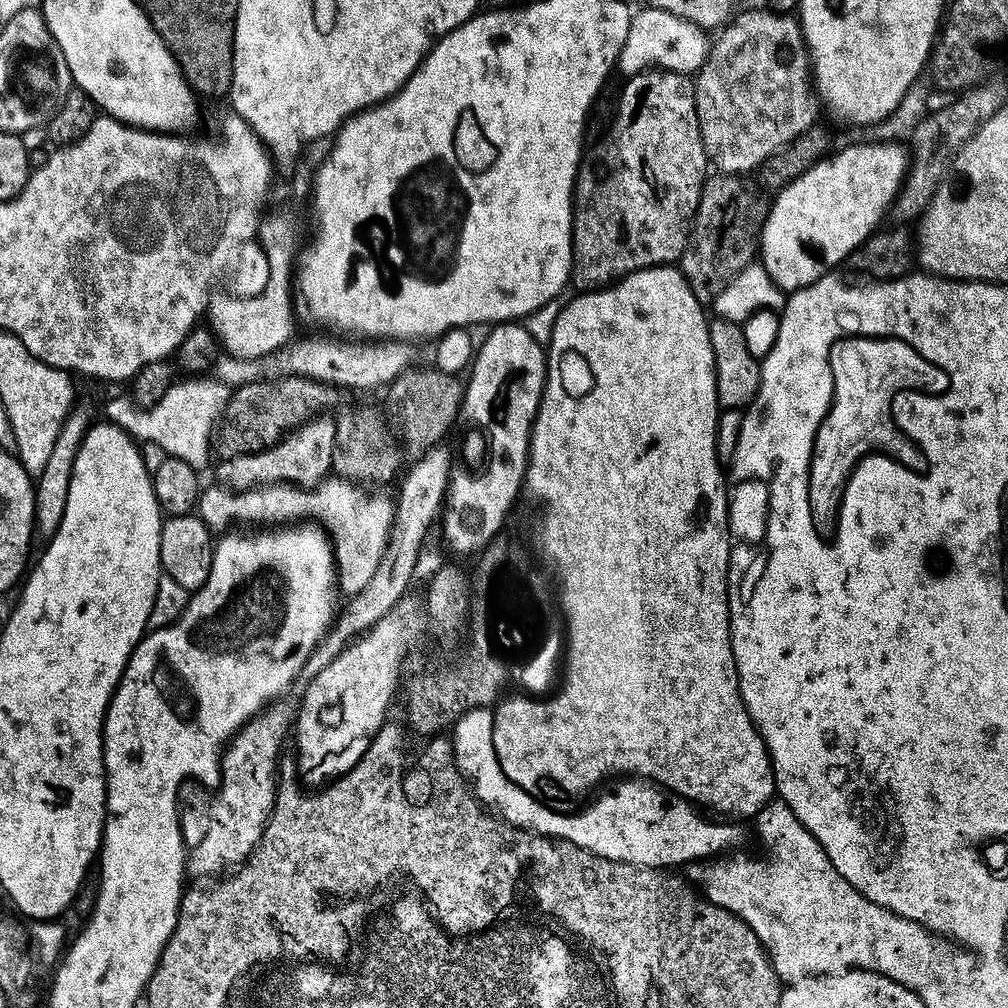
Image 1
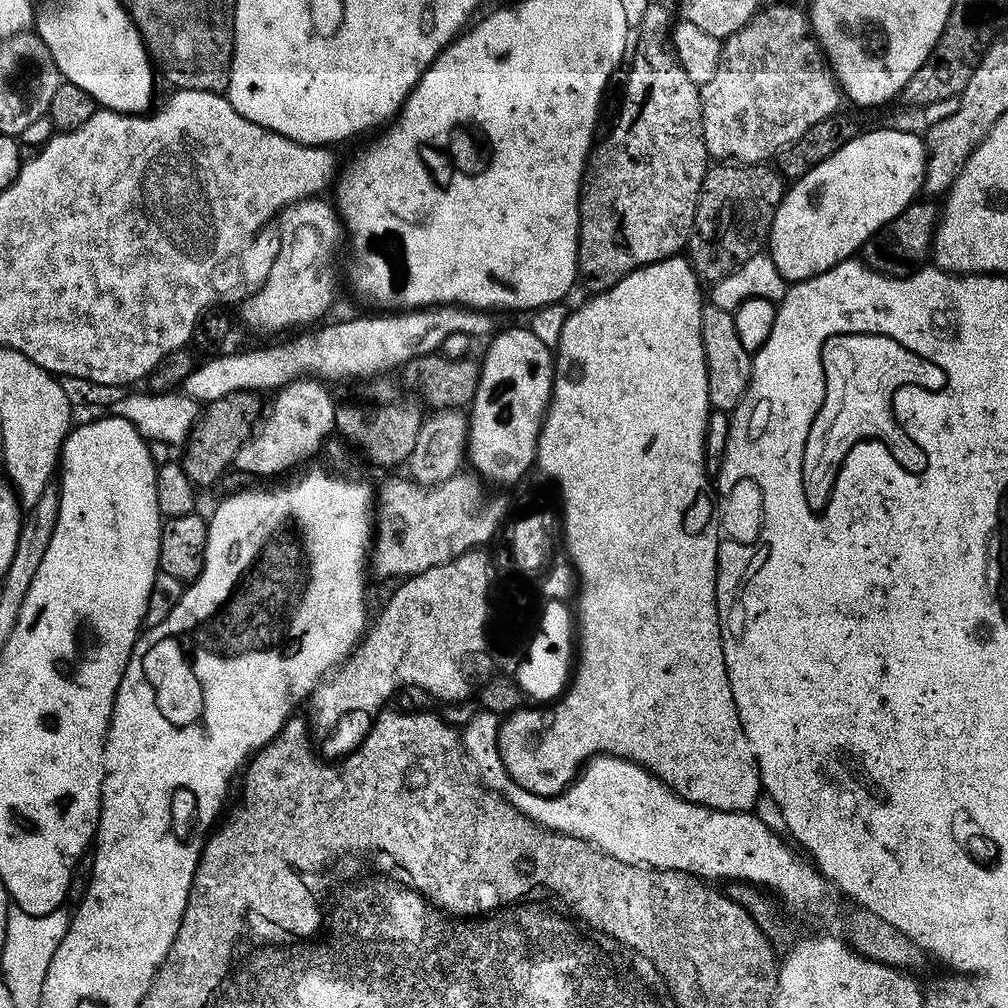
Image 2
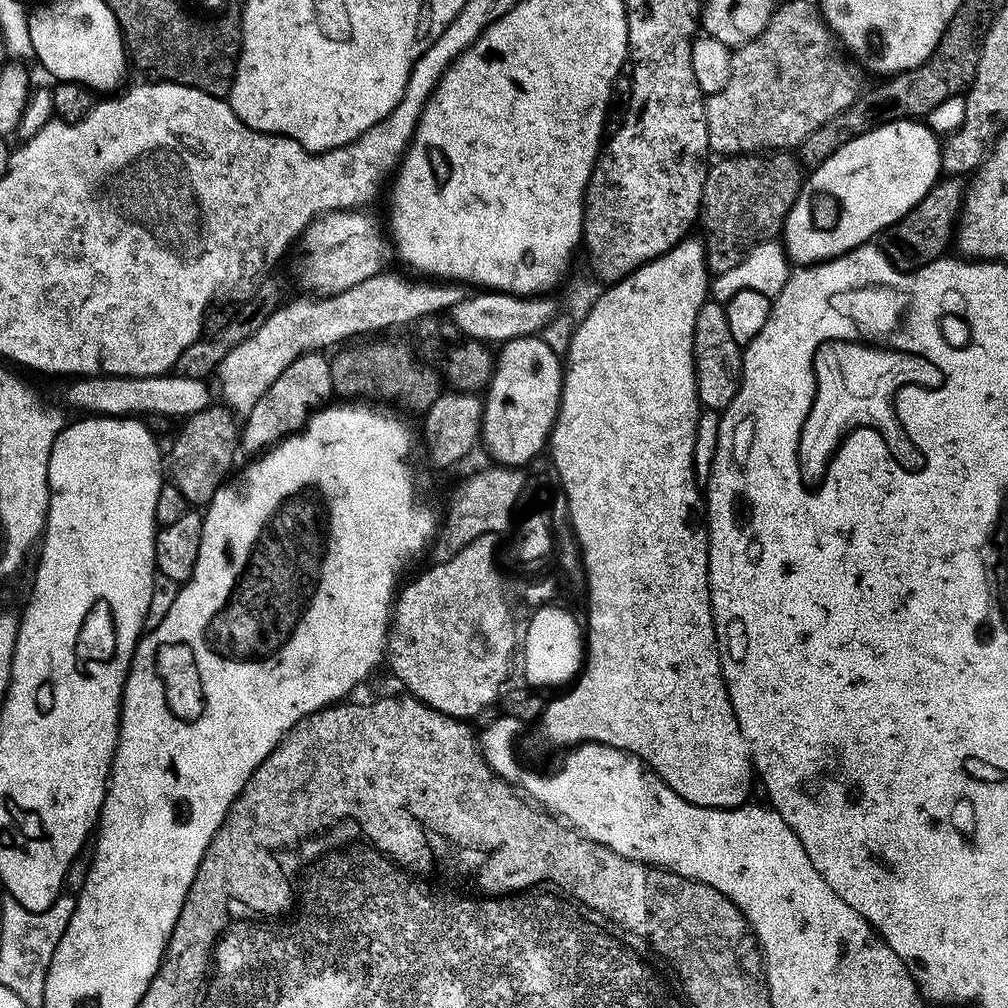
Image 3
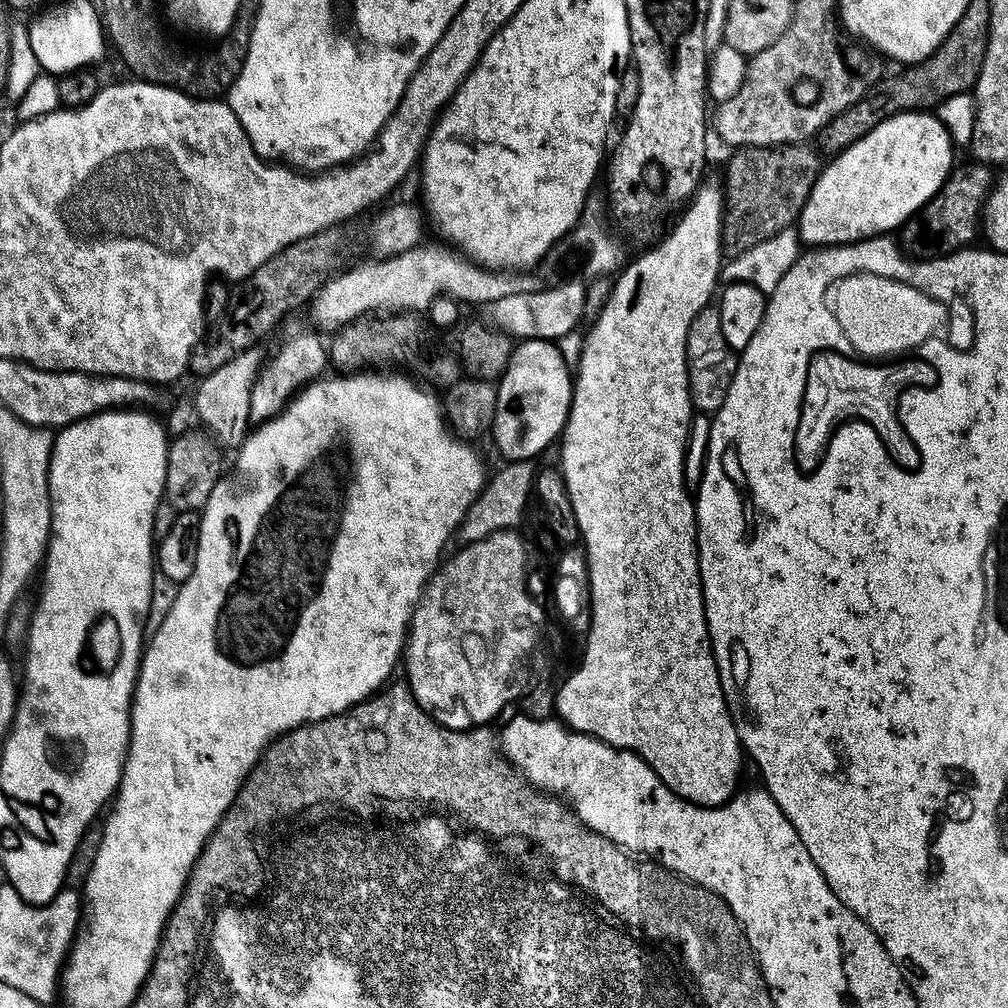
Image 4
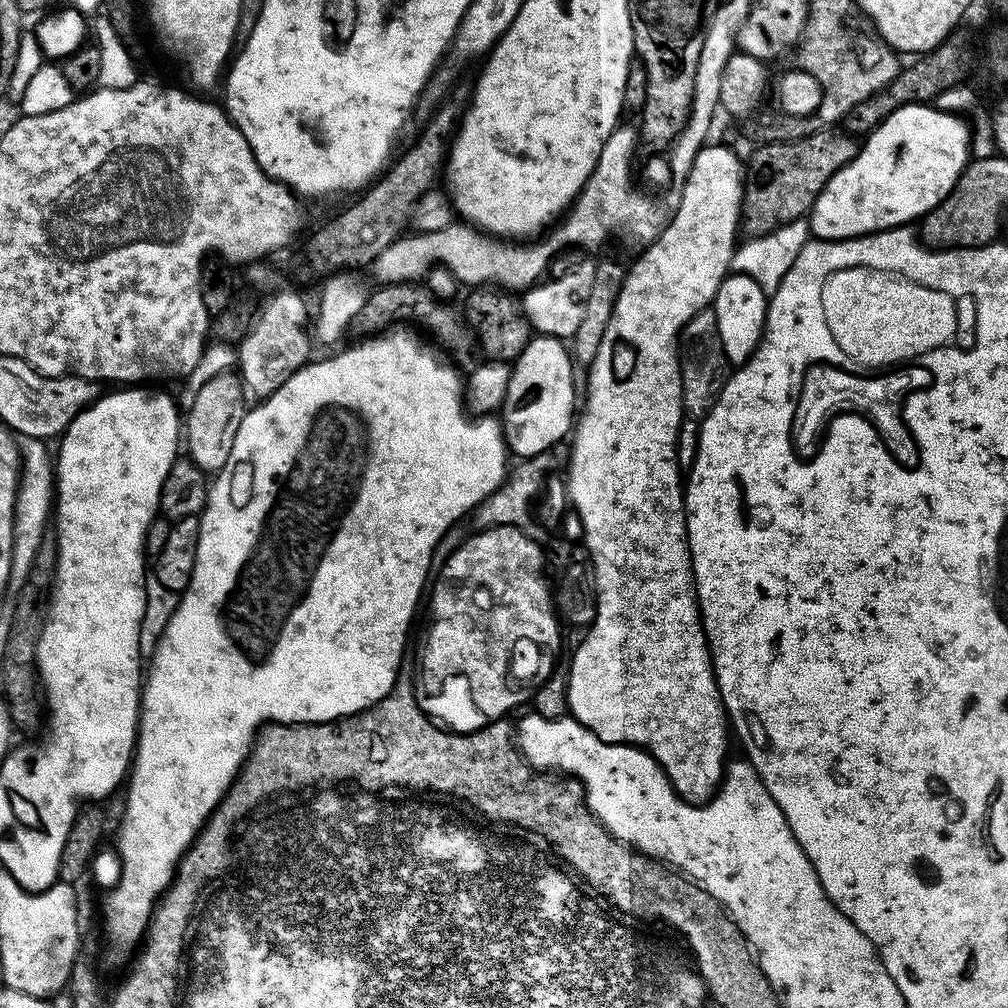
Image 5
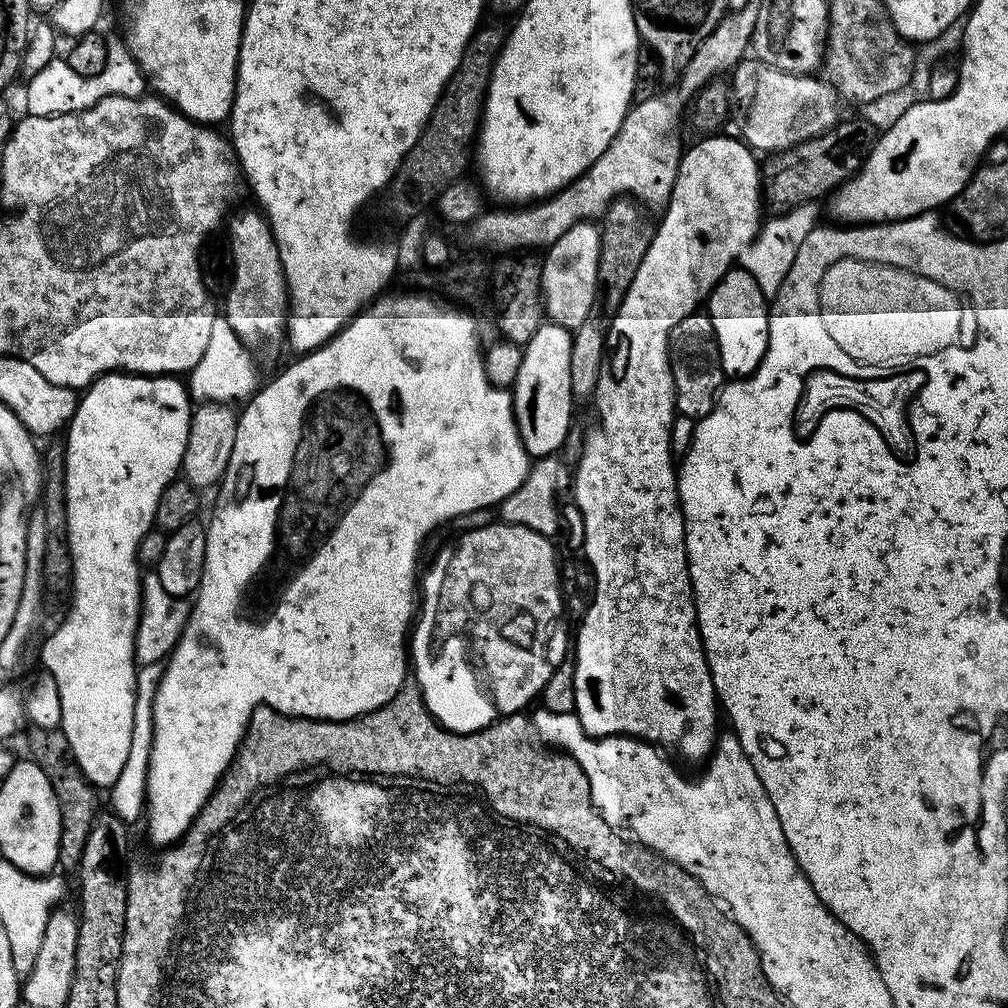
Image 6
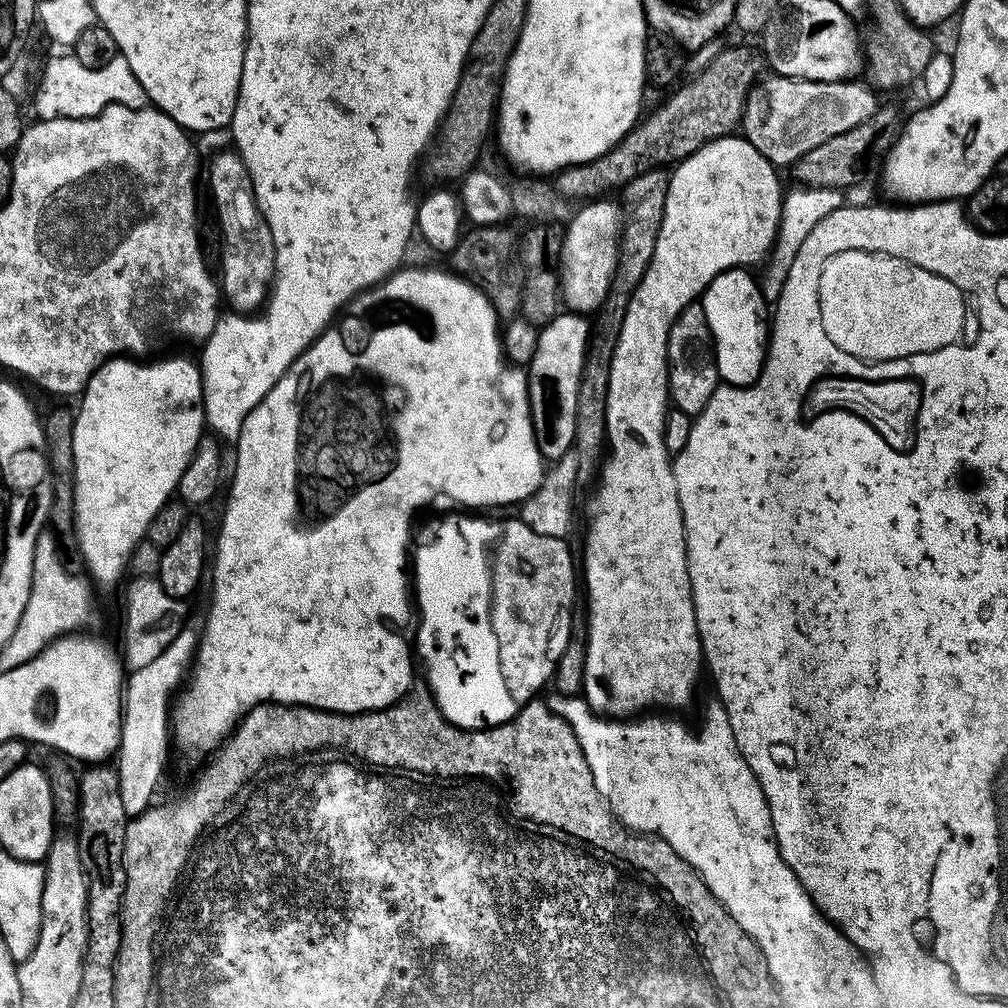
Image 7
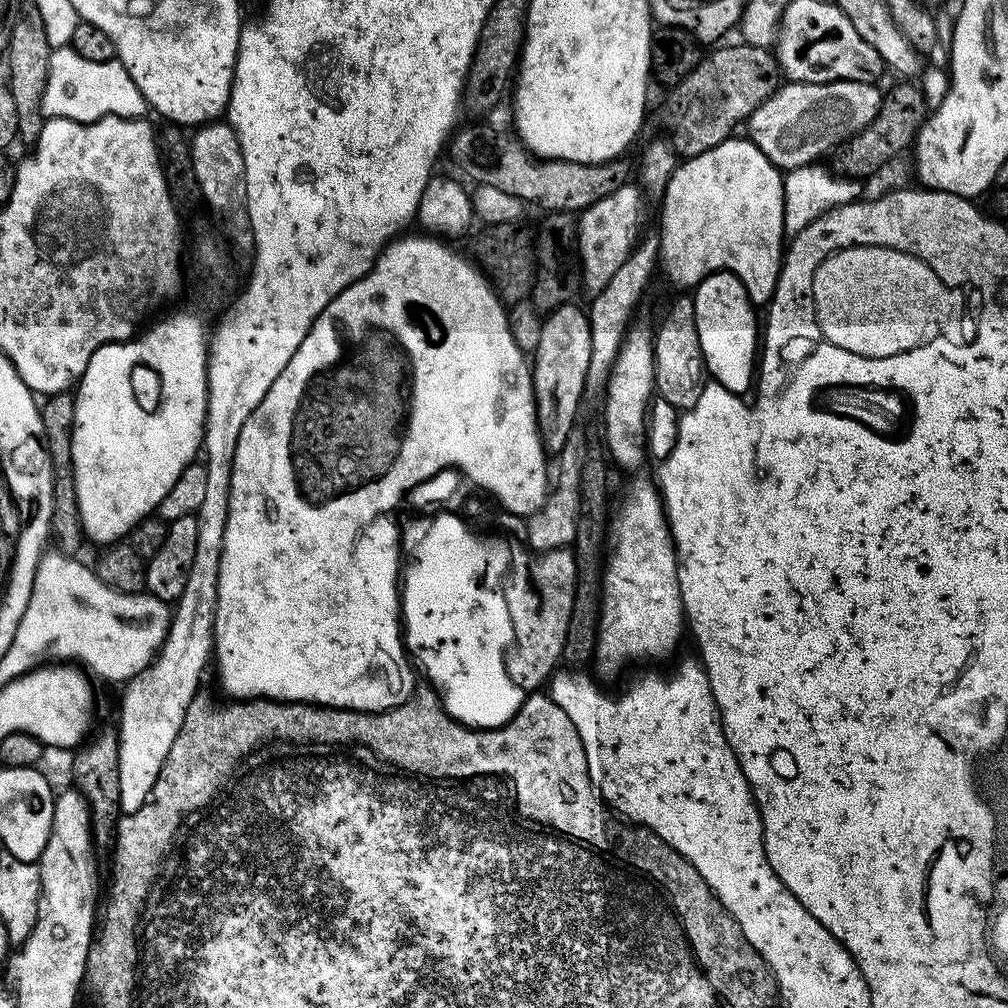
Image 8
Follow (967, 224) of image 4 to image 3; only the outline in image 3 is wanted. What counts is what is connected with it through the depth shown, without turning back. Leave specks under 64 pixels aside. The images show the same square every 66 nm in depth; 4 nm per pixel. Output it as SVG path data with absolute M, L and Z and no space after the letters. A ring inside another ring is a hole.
M945 175L936 181L936 185L922 198L922 202L918 202L906 215L898 218L898 222L885 228L878 237L878 246L886 254L889 262L901 272L915 272L916 269L941 259L947 253L944 251L953 247L956 226L960 222L960 211L964 209L965 191L966 184L961 177Z

